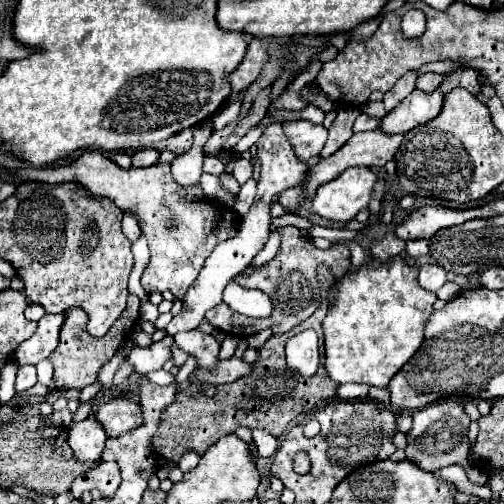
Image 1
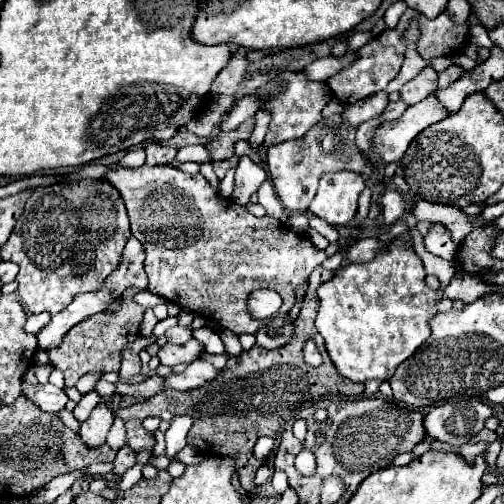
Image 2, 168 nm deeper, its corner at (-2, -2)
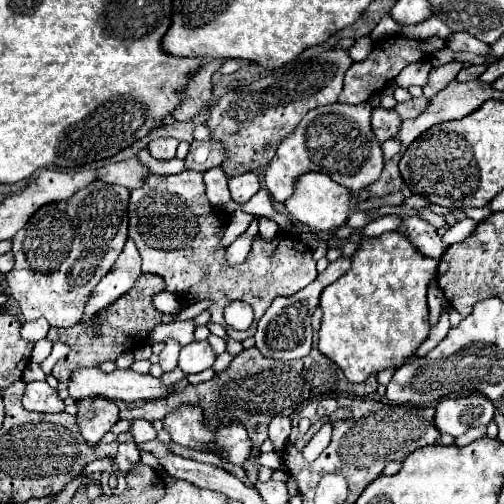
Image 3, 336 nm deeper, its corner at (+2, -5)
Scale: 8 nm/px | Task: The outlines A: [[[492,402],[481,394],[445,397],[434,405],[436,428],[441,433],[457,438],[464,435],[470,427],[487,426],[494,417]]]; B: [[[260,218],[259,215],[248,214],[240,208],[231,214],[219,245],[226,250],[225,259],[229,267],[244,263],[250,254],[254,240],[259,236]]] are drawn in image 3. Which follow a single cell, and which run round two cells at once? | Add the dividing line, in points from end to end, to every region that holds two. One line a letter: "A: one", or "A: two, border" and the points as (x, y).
A: one
B: two, border (257, 222), (254, 219), (225, 249)

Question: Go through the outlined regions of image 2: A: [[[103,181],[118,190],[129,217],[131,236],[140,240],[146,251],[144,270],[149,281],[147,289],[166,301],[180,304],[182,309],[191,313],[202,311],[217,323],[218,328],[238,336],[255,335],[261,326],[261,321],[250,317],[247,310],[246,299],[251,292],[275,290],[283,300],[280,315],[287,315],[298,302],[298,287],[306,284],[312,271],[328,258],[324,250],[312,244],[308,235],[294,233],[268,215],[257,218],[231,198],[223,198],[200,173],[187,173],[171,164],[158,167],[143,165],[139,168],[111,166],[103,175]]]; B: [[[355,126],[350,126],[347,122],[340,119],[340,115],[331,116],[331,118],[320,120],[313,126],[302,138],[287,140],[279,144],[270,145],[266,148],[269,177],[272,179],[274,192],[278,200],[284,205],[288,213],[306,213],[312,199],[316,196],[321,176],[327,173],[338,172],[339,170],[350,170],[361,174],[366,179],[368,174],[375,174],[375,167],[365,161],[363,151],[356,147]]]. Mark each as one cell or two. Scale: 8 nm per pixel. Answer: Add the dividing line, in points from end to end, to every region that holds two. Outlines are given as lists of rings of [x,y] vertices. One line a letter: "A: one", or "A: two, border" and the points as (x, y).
A: one
B: one

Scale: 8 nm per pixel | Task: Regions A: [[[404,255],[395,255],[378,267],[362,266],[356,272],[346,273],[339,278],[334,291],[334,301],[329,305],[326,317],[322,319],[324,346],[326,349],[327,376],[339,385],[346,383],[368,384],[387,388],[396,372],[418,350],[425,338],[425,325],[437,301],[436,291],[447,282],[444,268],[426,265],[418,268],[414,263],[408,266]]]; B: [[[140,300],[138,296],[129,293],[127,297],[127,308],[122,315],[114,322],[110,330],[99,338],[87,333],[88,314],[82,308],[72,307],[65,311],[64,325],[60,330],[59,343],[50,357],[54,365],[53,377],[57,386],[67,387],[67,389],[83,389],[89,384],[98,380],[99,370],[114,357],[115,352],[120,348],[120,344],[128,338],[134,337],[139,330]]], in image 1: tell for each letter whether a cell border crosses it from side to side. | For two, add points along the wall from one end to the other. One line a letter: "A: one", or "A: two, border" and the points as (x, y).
A: two, border (419, 268), (418, 282), (425, 289), (434, 292)
B: one

